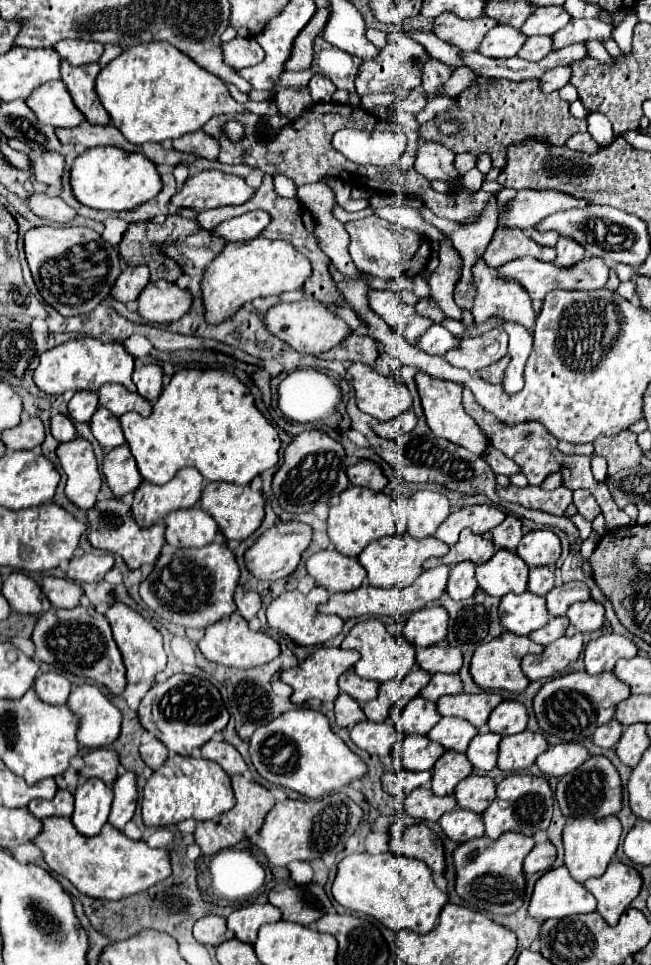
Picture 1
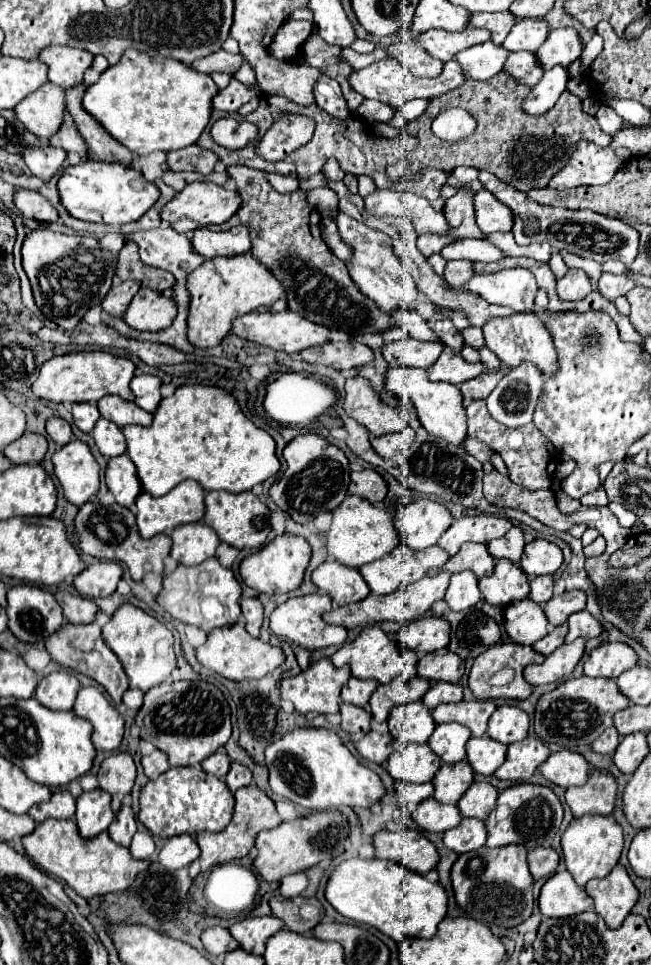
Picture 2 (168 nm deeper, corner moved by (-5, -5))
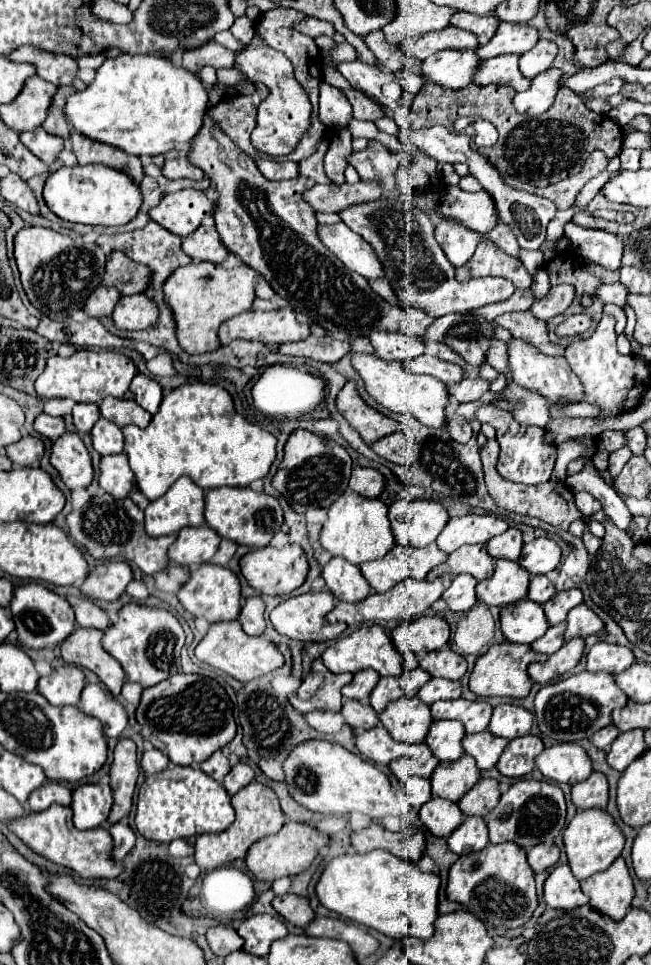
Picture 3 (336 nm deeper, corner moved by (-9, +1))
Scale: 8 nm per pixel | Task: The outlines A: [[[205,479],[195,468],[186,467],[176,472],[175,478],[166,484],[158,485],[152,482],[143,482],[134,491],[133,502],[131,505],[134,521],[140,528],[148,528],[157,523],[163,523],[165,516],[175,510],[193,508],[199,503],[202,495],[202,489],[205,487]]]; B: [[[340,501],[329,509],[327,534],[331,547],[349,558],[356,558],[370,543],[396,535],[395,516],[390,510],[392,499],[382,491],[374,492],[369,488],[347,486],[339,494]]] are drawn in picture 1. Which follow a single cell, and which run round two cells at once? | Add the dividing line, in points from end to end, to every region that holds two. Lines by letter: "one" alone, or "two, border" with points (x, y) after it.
A: one
B: one

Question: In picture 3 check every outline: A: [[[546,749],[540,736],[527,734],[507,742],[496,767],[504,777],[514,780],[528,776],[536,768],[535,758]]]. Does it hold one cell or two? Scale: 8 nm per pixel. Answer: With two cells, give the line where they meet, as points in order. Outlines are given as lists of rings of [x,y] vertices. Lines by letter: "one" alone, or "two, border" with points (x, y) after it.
A: one

